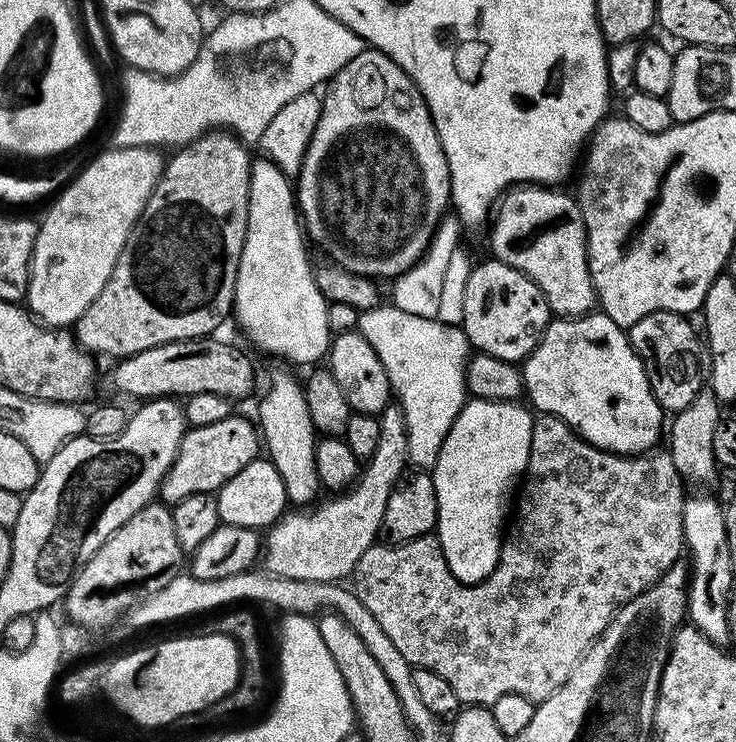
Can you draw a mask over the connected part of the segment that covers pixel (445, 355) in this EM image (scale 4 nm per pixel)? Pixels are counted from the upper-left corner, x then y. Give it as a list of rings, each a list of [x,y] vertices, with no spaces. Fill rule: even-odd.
[[[447,277],[443,282],[441,302],[435,319],[416,317],[396,308],[392,302],[384,302],[379,307],[361,311],[356,317],[358,318],[355,327],[364,335],[366,342],[374,346],[378,358],[382,358],[382,366],[386,366],[386,374],[392,384],[395,399],[404,412],[404,421],[408,427],[407,463],[417,464],[420,470],[431,470],[436,464],[440,447],[454,418],[458,418],[466,403],[464,369],[470,359],[470,345],[463,327],[458,326],[464,320],[464,283],[460,278]]]

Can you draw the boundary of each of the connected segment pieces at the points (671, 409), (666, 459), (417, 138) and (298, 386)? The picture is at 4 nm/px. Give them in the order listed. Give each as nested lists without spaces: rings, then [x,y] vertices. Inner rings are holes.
[[[655,312],[646,314],[646,318],[638,318],[638,322],[634,322],[634,326],[627,329],[628,341],[644,363],[654,398],[659,402],[661,408],[672,414],[686,410],[702,389],[702,356],[701,353],[700,356],[696,353],[696,332],[688,320],[691,319],[679,312]]]
[[[547,414],[537,415],[533,419],[532,430],[530,458],[528,459],[530,484],[521,487],[519,493],[521,496],[520,498],[518,496],[516,500],[518,506],[514,508],[512,516],[514,520],[512,522],[511,519],[501,545],[501,559],[486,580],[473,586],[465,586],[460,580],[454,578],[453,572],[446,566],[439,545],[426,538],[396,544],[394,548],[382,546],[383,543],[378,542],[362,554],[352,575],[353,581],[356,580],[356,585],[354,585],[356,595],[366,606],[368,612],[374,615],[375,621],[381,626],[383,633],[390,638],[390,642],[398,648],[402,658],[406,658],[410,666],[434,669],[436,673],[442,674],[442,678],[446,678],[446,682],[450,682],[454,694],[458,694],[460,703],[464,706],[469,704],[490,706],[506,694],[522,694],[527,700],[533,702],[550,698],[550,694],[557,692],[570,678],[570,674],[576,669],[576,665],[580,663],[584,653],[606,630],[616,609],[633,600],[638,593],[659,585],[661,583],[660,576],[666,575],[675,566],[680,551],[683,553],[686,548],[683,530],[686,492],[680,489],[680,473],[682,472],[676,466],[670,451],[653,450],[647,454],[626,457],[617,456],[615,452],[603,452],[601,448],[595,448],[581,436],[576,435],[565,420]],[[520,550],[526,557],[522,566],[518,566],[516,560]]]
[[[366,50],[362,54],[358,54],[358,58],[354,58],[354,62],[350,62],[338,75],[332,77],[326,91],[328,93],[324,92],[322,96],[321,118],[319,118],[317,128],[305,150],[298,175],[298,181],[300,181],[300,184],[298,182],[298,211],[303,231],[311,243],[313,240],[322,251],[332,255],[330,260],[333,265],[340,265],[354,275],[369,278],[401,276],[408,268],[419,263],[427,251],[436,228],[449,211],[452,198],[450,170],[444,157],[444,148],[440,144],[436,127],[432,121],[432,115],[428,113],[428,106],[424,103],[424,95],[417,90],[416,83],[404,73],[402,66],[393,62],[385,52],[375,50]]]
[[[290,373],[273,374],[272,381],[269,382],[268,389],[260,400],[258,431],[262,437],[263,447],[266,449],[267,459],[272,461],[286,486],[289,501],[296,506],[311,505],[321,495],[319,492],[322,492],[316,469],[318,433],[310,418],[301,381],[299,379],[296,381]]]

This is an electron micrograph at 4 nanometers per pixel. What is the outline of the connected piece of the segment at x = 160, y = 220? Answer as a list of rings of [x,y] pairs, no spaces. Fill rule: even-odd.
[[[213,130],[205,133],[198,140],[185,144],[179,149],[176,157],[169,159],[164,175],[161,176],[156,188],[148,199],[147,206],[140,216],[140,221],[128,237],[128,244],[122,250],[118,262],[114,266],[112,276],[106,282],[106,286],[100,291],[100,297],[80,315],[80,319],[74,325],[74,337],[76,343],[89,354],[101,352],[104,356],[116,356],[123,358],[133,356],[142,350],[150,350],[154,346],[162,346],[179,340],[199,340],[213,335],[212,332],[224,319],[229,319],[233,311],[233,296],[235,294],[235,280],[238,274],[239,260],[242,258],[244,239],[247,236],[248,199],[250,198],[251,166],[253,157],[248,156],[245,141],[228,130]]]

